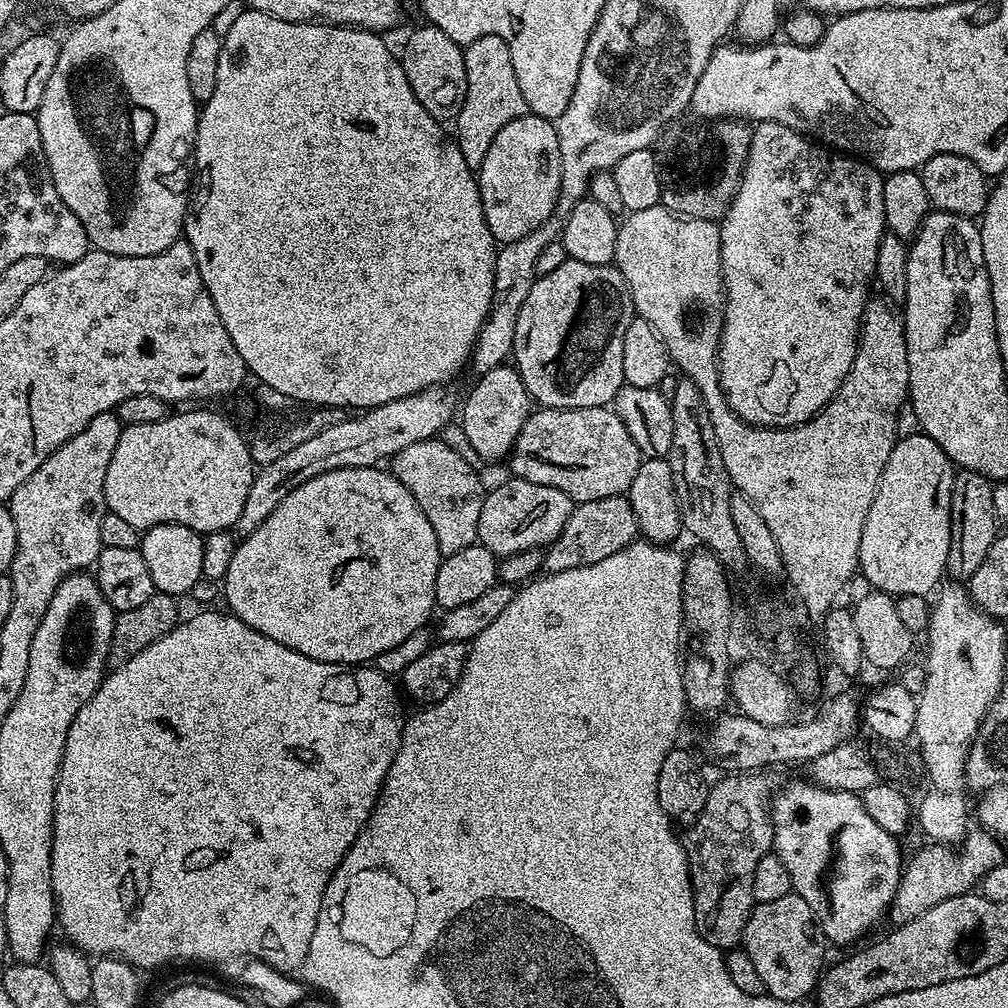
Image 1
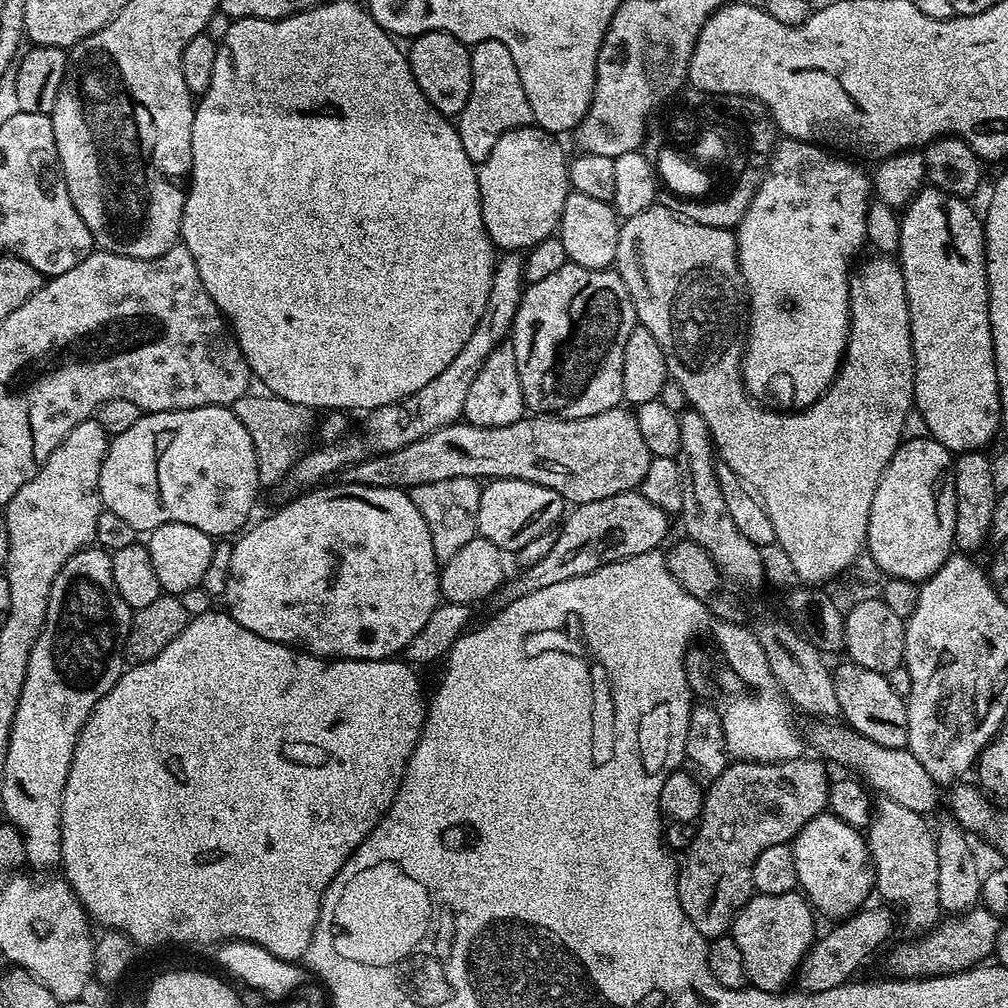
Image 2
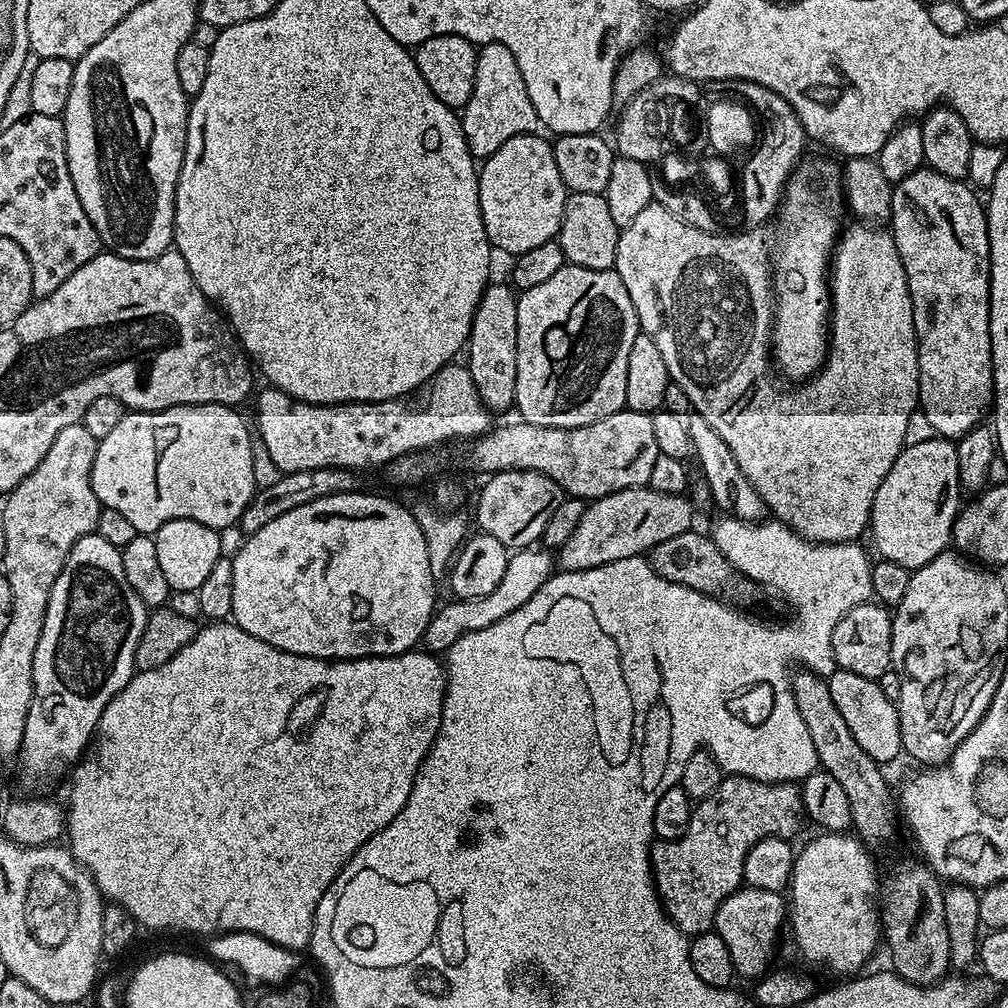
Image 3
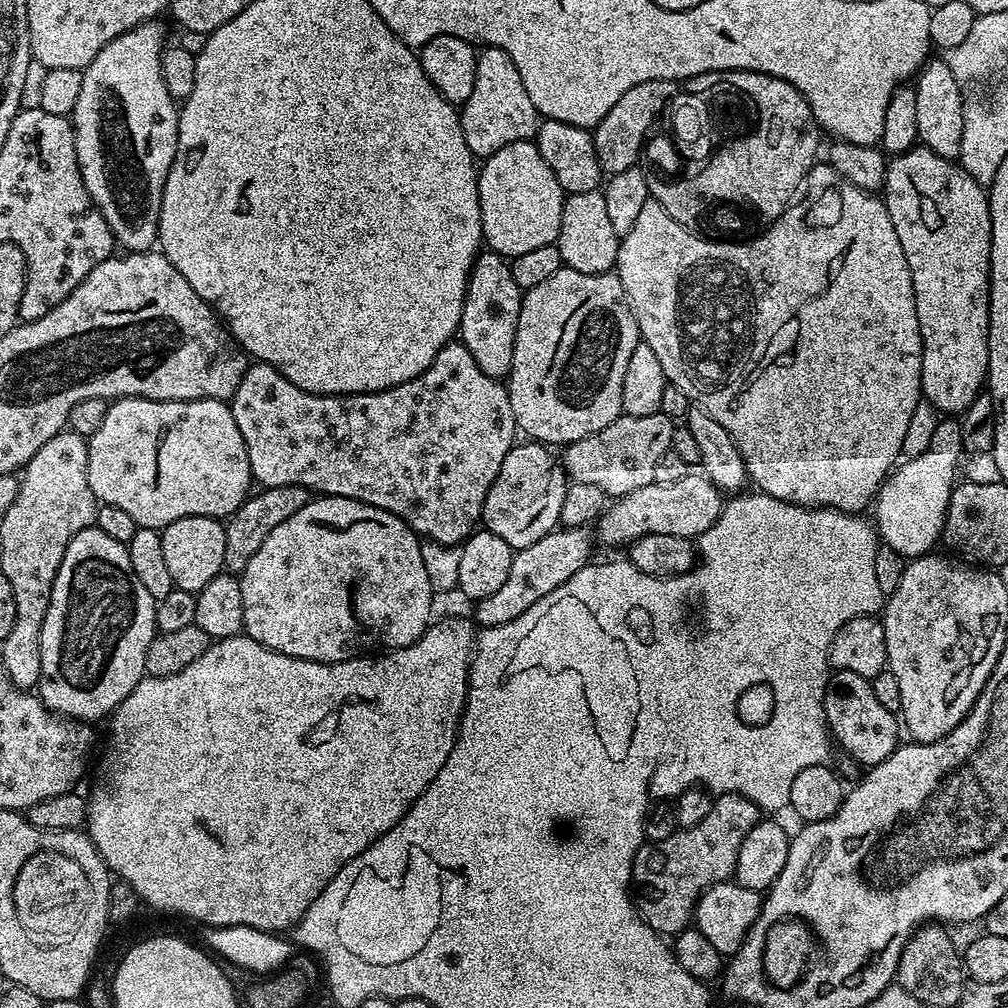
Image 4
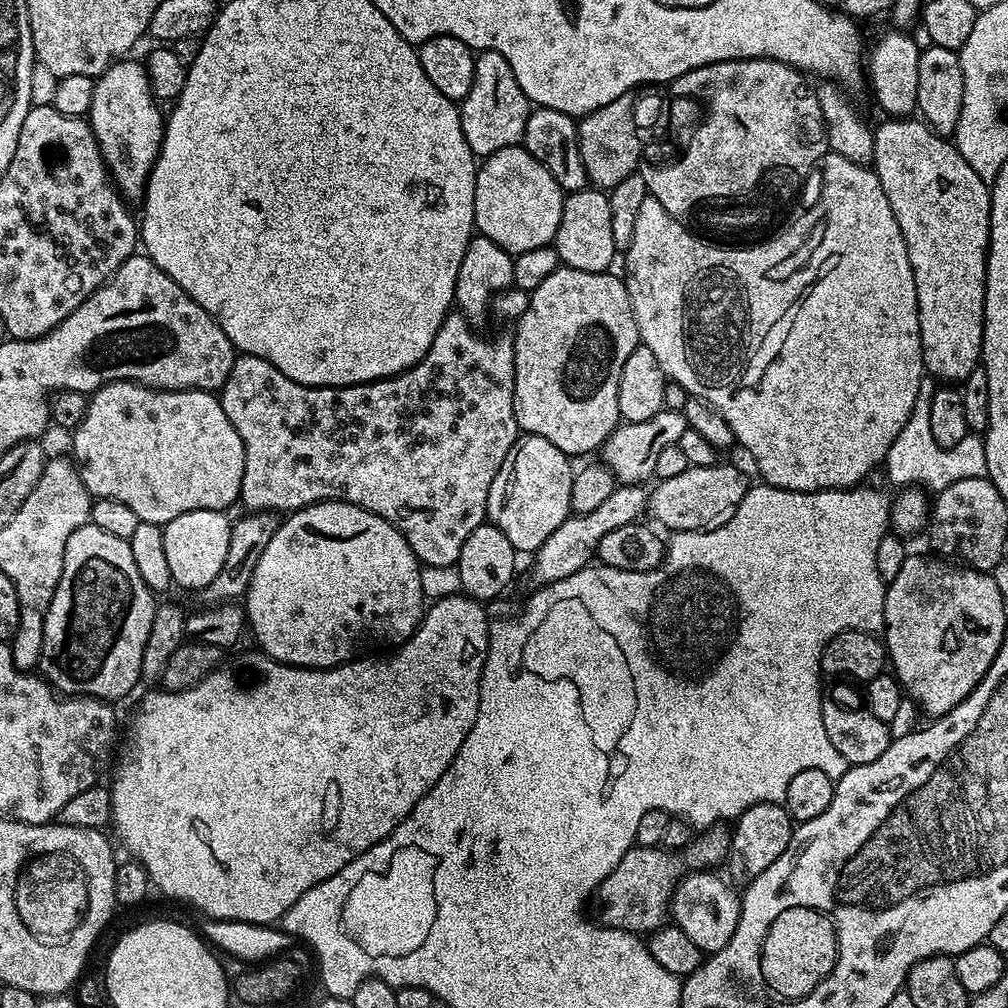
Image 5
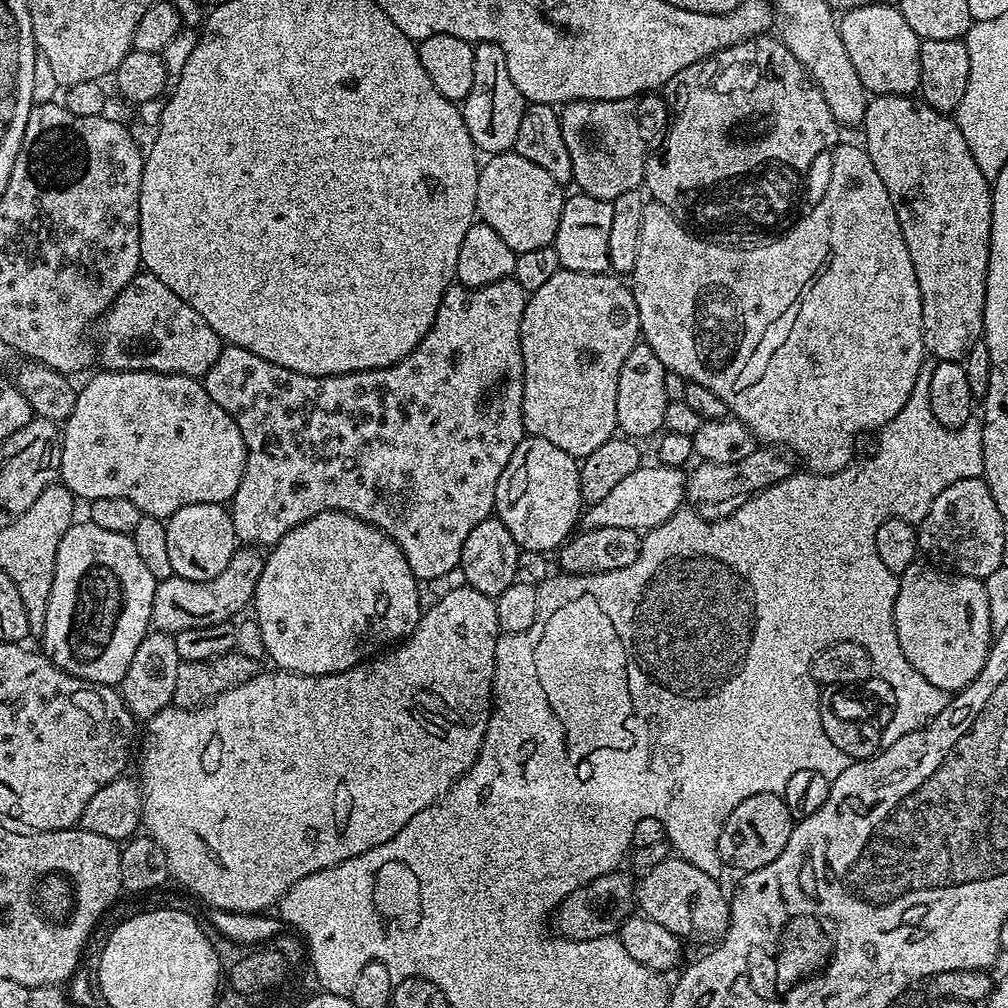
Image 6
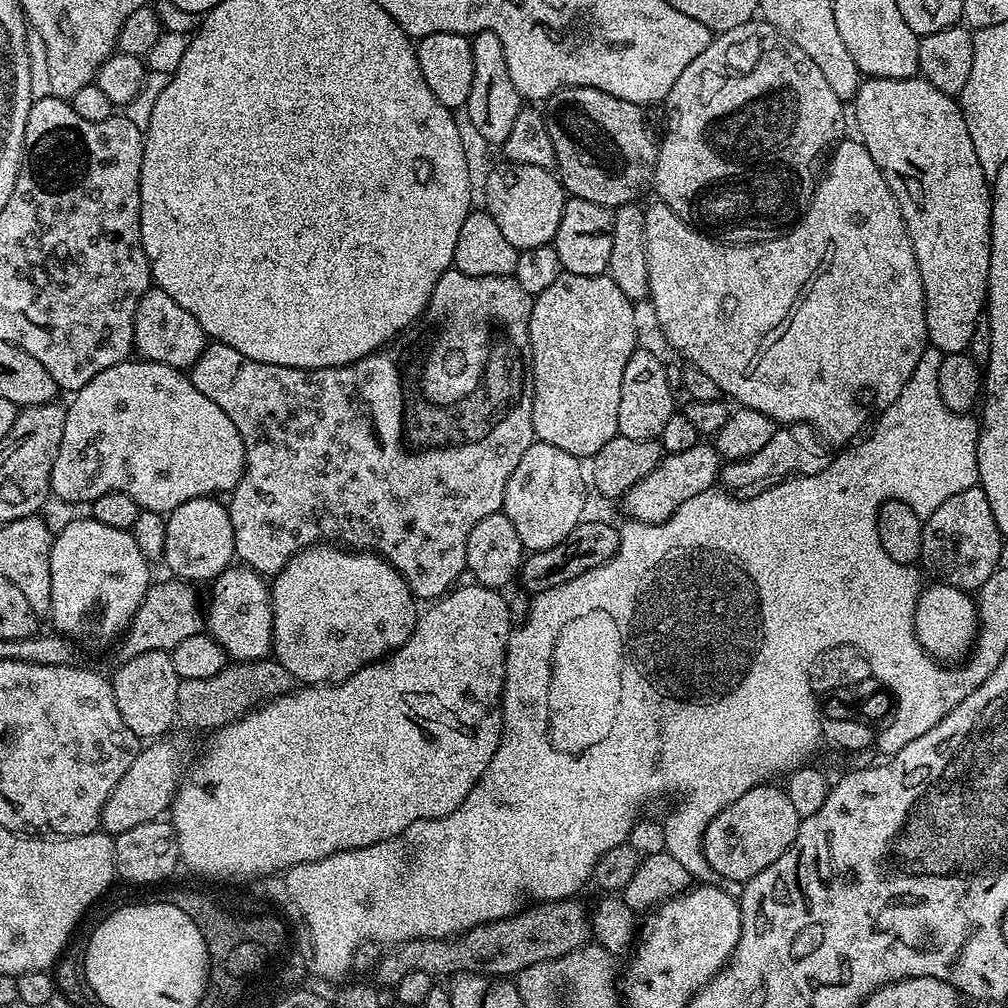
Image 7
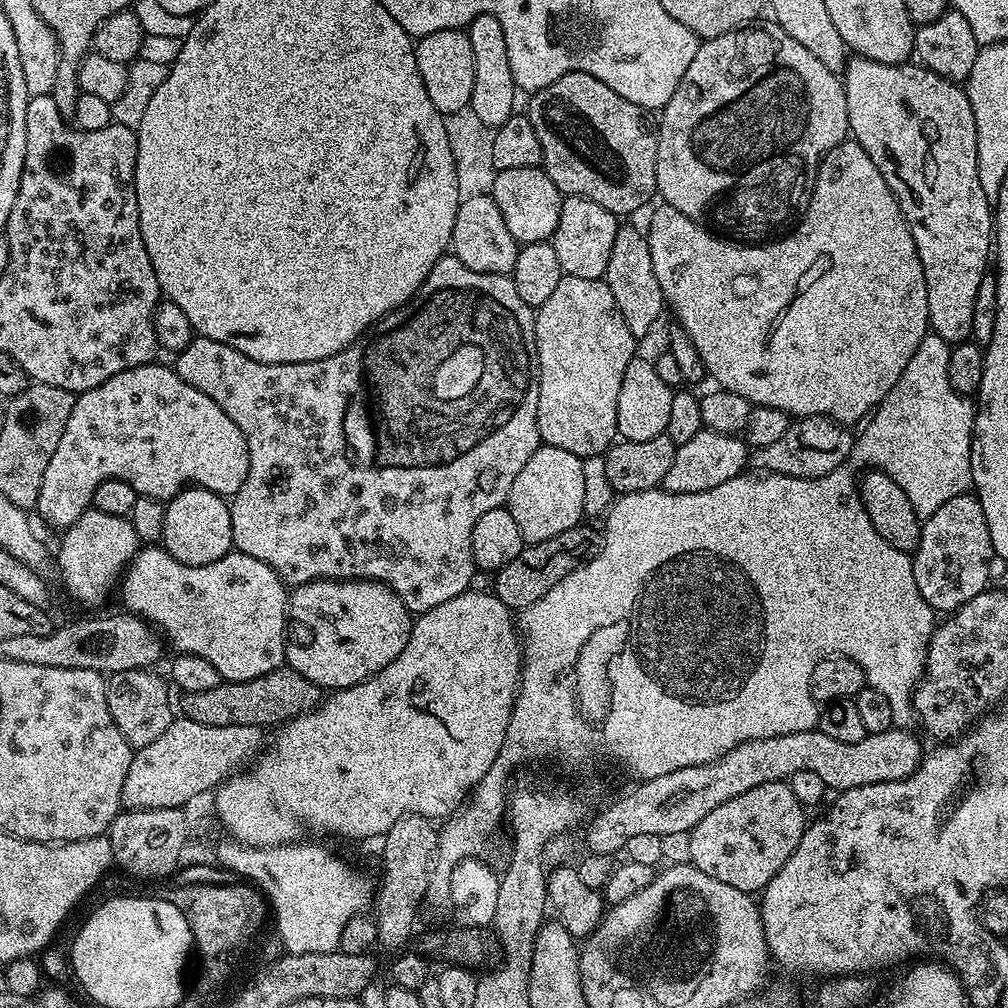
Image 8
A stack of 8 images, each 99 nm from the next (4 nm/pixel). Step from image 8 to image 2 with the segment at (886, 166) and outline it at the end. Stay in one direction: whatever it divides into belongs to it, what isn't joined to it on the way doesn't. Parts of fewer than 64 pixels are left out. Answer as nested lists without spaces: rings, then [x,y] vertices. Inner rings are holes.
[[[925,186],[921,188],[907,208],[903,209],[900,216],[900,251],[898,263],[900,272],[904,276],[906,286],[906,302],[910,310],[910,338],[912,339],[912,353],[914,354],[914,408],[926,418],[928,435],[942,446],[946,446],[949,452],[959,454],[963,452],[979,452],[987,449],[987,444],[995,438],[1000,427],[1000,387],[998,386],[998,374],[994,362],[994,342],[992,341],[992,327],[990,326],[990,310],[988,309],[988,258],[984,246],[984,226],[981,217],[971,208],[969,201],[962,196],[951,196],[942,190]]]

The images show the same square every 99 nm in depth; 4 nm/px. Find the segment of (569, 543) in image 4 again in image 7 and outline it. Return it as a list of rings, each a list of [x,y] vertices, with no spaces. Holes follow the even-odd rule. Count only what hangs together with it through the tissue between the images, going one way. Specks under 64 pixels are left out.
[[[697,442],[690,446],[690,450],[682,450],[682,454],[667,453],[658,467],[642,478],[642,482],[630,486],[630,490],[624,493],[625,517],[647,524],[661,524],[674,514],[674,510],[678,510],[678,506],[682,506],[682,502],[694,498],[694,494],[709,491],[717,483],[721,467],[720,453],[708,442]]]

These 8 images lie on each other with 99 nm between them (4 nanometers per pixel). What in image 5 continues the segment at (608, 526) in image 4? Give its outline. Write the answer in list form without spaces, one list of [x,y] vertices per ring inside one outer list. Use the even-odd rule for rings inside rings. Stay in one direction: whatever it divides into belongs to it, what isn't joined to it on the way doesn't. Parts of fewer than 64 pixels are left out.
[[[717,462],[697,468],[689,466],[682,470],[682,474],[661,480],[655,486],[657,488],[653,487],[648,497],[647,511],[650,516],[652,512],[657,525],[665,524],[672,532],[702,532],[734,518],[734,510],[738,510],[742,498],[747,494],[750,481],[744,477],[742,469]]]

